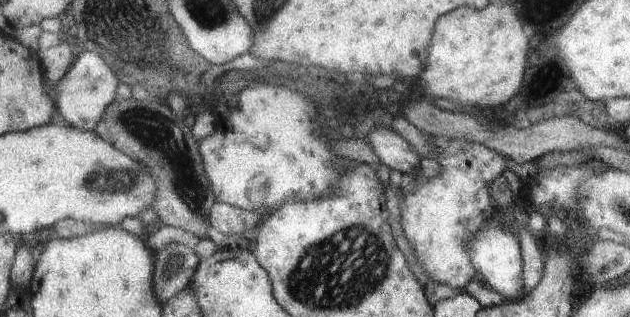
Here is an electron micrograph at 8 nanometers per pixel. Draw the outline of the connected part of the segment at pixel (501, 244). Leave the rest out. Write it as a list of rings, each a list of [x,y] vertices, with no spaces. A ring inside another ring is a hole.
[[[489,224],[487,228],[472,236],[468,242],[468,250],[479,278],[492,291],[501,294],[509,301],[521,300],[526,296],[526,283],[523,277],[524,259],[518,235],[500,229],[497,225]]]

